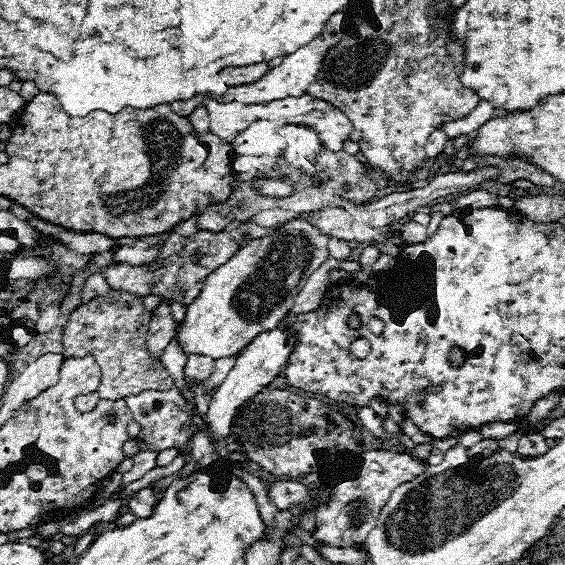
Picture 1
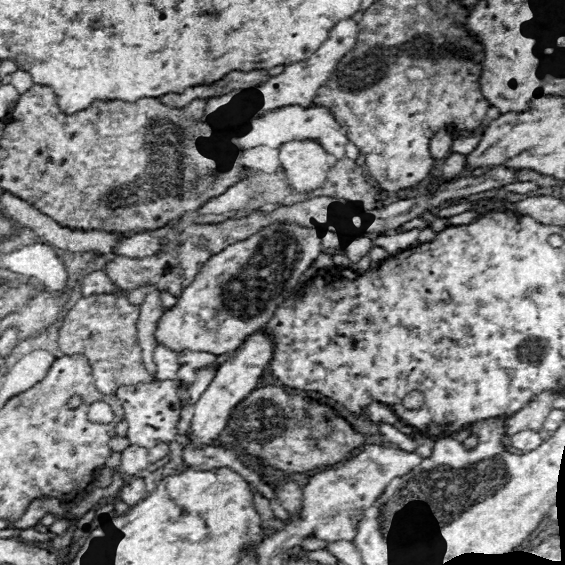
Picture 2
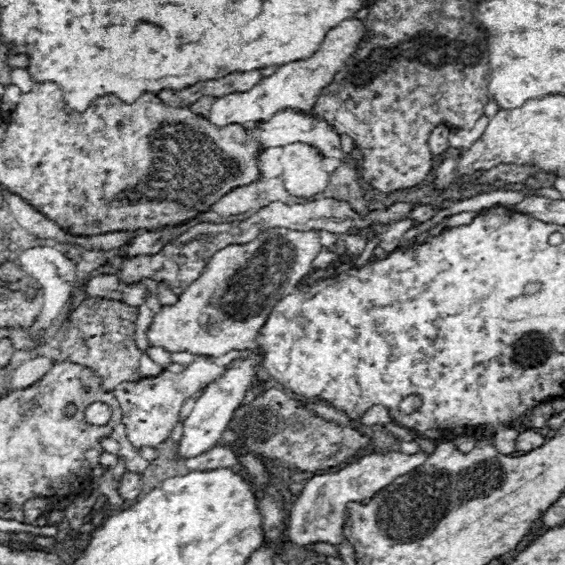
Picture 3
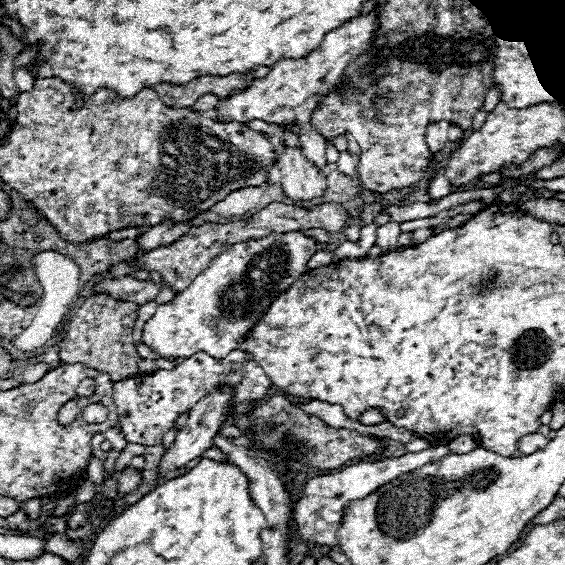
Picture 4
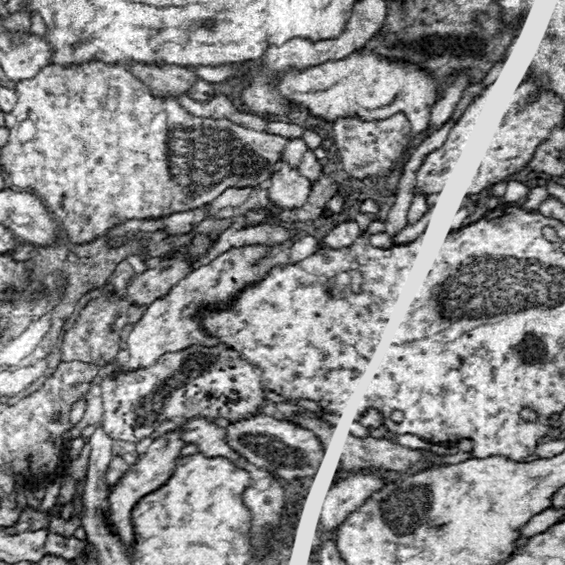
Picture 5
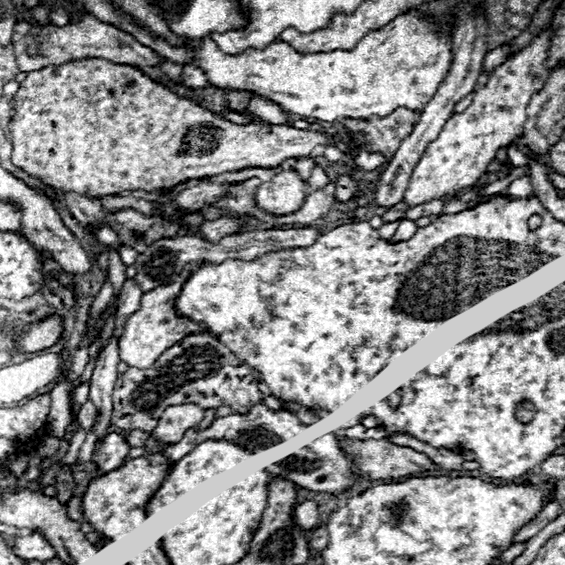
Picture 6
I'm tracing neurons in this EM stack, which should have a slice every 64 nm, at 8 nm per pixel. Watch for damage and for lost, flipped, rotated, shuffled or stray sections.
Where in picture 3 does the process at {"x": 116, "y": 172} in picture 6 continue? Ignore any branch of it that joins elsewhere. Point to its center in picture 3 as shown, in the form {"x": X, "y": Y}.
{"x": 120, "y": 167}

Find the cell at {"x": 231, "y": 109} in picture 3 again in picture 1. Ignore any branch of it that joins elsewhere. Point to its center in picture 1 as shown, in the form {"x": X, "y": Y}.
{"x": 292, "y": 78}

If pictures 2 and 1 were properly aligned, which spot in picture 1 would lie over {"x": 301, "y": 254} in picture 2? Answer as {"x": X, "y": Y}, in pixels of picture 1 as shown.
{"x": 308, "y": 260}

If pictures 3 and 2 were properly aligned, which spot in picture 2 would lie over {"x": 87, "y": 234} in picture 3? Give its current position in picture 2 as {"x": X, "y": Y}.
{"x": 87, "y": 234}

